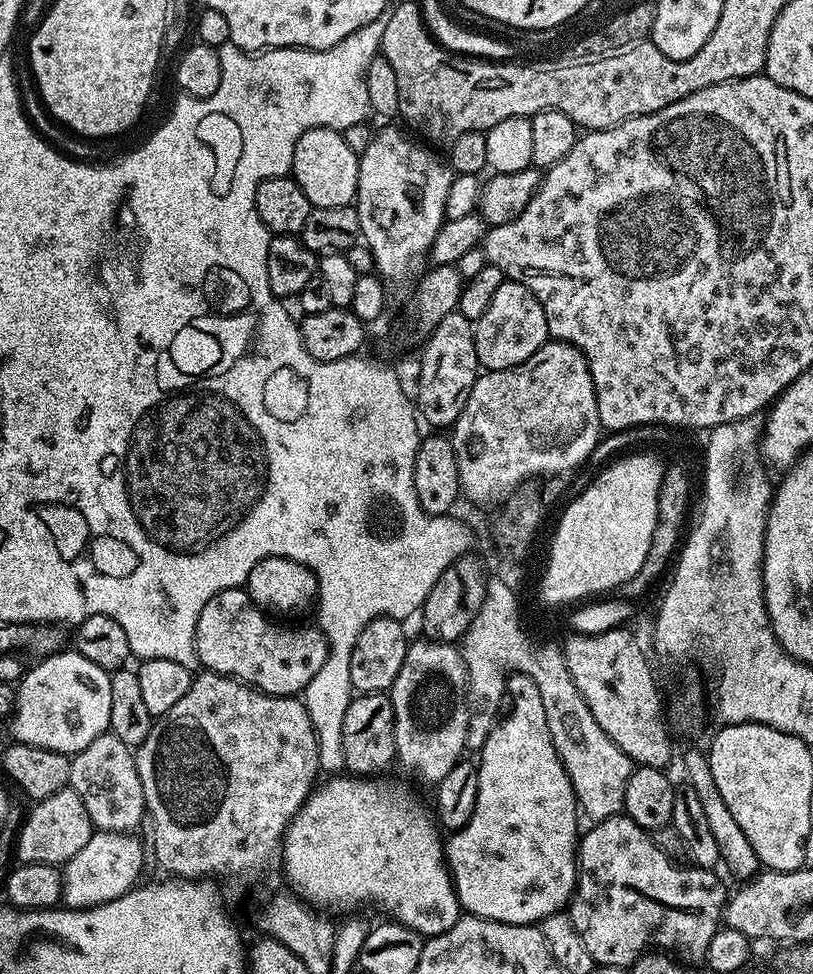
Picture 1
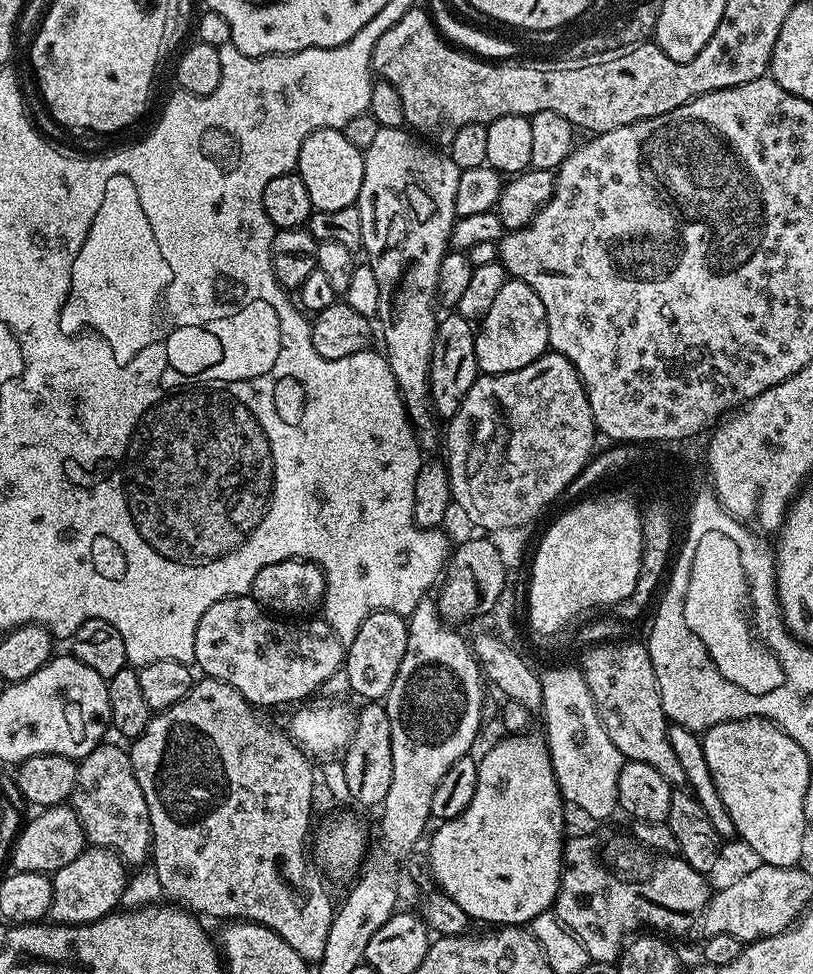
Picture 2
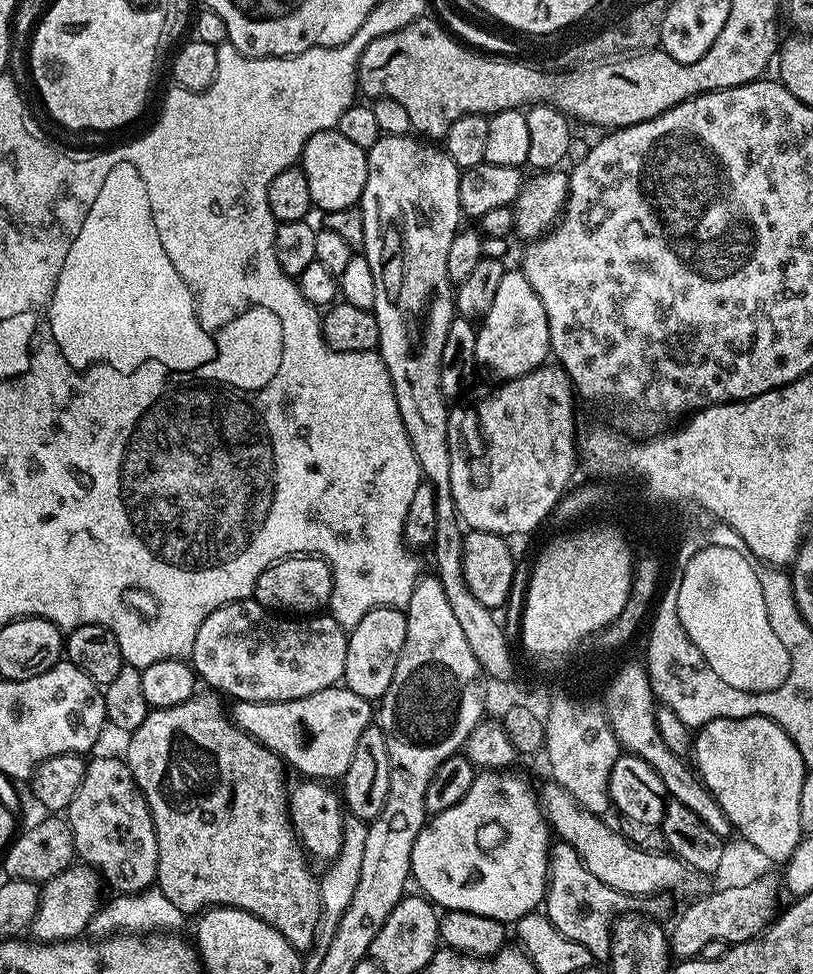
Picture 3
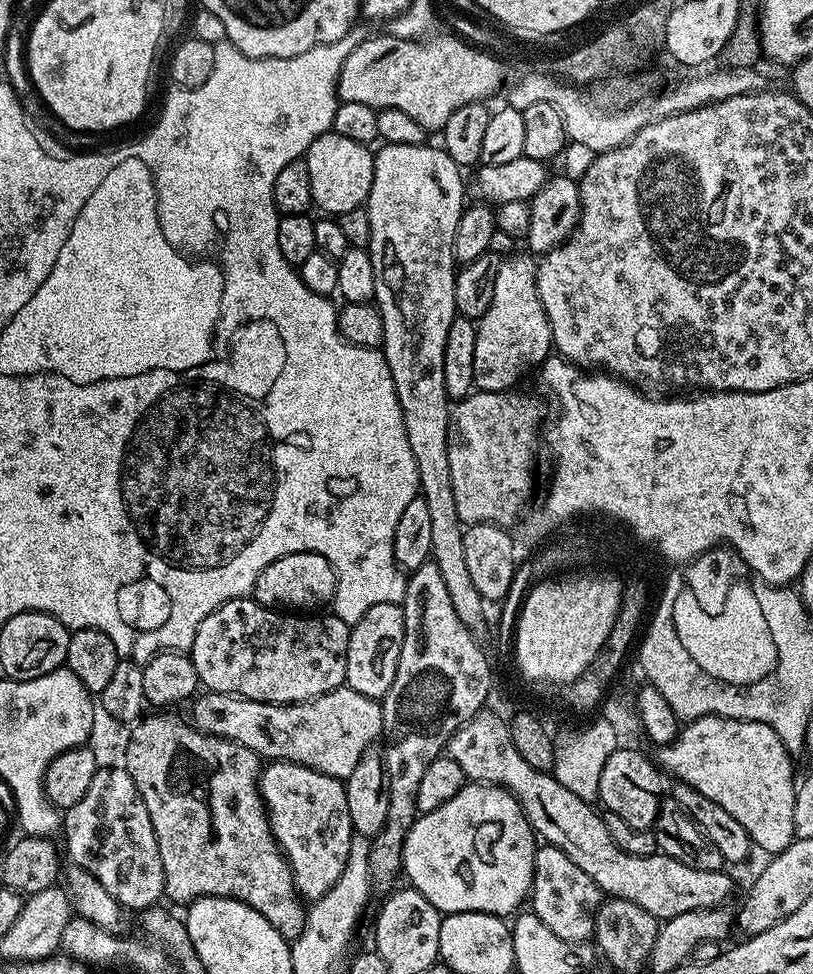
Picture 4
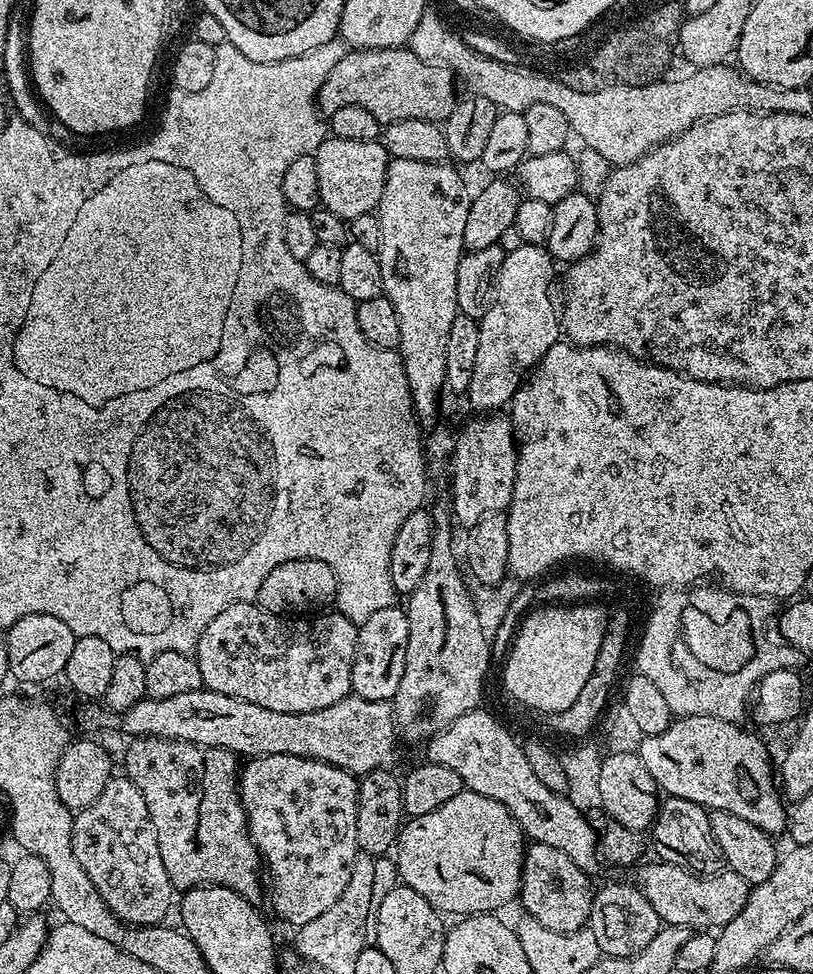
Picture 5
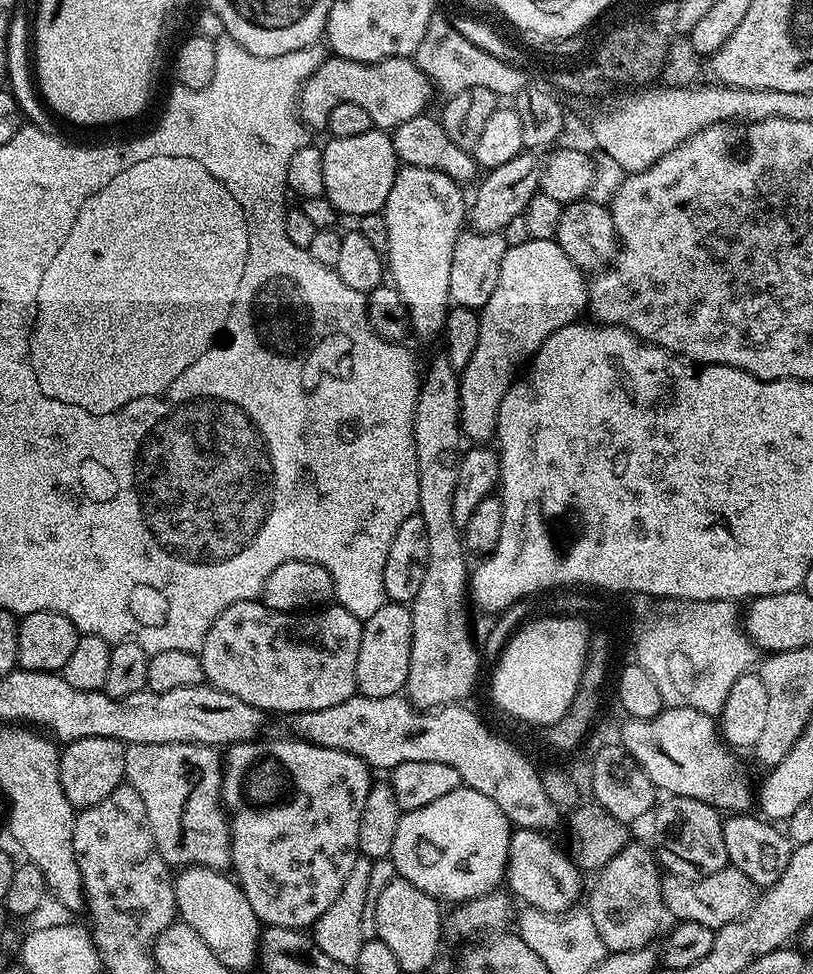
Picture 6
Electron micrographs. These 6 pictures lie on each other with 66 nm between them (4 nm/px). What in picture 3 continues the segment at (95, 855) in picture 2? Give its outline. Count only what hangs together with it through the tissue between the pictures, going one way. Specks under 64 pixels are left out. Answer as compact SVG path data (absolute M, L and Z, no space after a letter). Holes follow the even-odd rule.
M83 862L73 863L62 874L44 881L40 890L38 910L30 925L30 932L37 941L70 940L81 935L83 928L91 925L93 916L101 907L100 888L102 880L95 868Z

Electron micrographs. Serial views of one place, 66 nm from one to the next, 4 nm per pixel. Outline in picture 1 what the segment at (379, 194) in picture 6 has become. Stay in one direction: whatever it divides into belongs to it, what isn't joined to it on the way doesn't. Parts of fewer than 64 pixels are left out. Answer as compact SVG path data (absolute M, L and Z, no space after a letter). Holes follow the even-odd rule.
M315 128L306 130L294 146L294 162L290 173L293 180L302 186L302 194L313 208L322 206L346 206L356 198L358 186L358 166L360 157L350 146L346 146L343 131L335 128Z

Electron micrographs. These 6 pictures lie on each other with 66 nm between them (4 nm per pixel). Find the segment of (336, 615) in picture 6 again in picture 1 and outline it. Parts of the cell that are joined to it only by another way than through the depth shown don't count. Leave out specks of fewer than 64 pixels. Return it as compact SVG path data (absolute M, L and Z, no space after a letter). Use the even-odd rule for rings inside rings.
M243 587L222 590L202 606L196 627L196 658L207 671L243 680L271 696L303 693L314 674L325 671L328 639L316 628L283 628L248 597Z

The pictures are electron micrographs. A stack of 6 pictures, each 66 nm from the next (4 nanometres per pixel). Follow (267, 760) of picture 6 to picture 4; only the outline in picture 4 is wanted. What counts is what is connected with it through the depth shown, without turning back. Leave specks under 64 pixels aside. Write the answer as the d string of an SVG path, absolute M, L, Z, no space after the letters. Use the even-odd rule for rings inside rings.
M273 760L261 767L258 783L260 798L264 801L268 813L268 825L272 828L272 836L276 839L277 846L292 868L296 891L305 901L315 902L341 877L350 853L353 830L350 822L350 805L346 802L345 781L289 760Z

